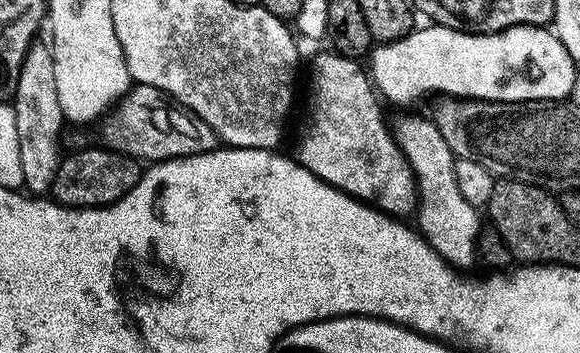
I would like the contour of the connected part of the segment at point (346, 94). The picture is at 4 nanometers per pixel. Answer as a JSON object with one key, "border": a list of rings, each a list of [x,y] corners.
{"border":[[[329,53],[320,55],[312,67],[312,124],[300,143],[298,162],[314,177],[326,181],[334,189],[346,193],[359,203],[383,211],[393,217],[415,216],[418,211],[418,190],[414,169],[399,147],[393,128],[384,120],[384,111],[380,108],[381,96],[378,94],[369,72],[360,68],[361,64],[344,55]]]}

